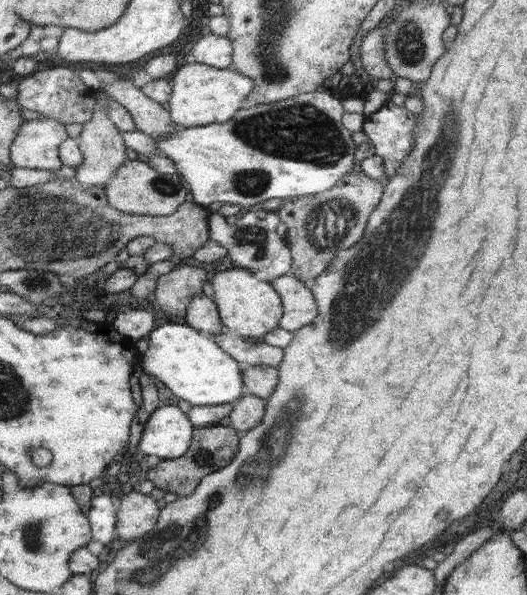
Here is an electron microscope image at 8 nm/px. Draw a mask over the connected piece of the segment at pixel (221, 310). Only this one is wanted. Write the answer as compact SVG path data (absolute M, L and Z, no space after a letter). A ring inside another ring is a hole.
M230 267L216 273L210 283L212 301L216 304L217 314L225 331L247 340L261 341L267 333L279 325L280 313L284 308L280 305L280 296L268 285L268 281L254 278L249 270Z

